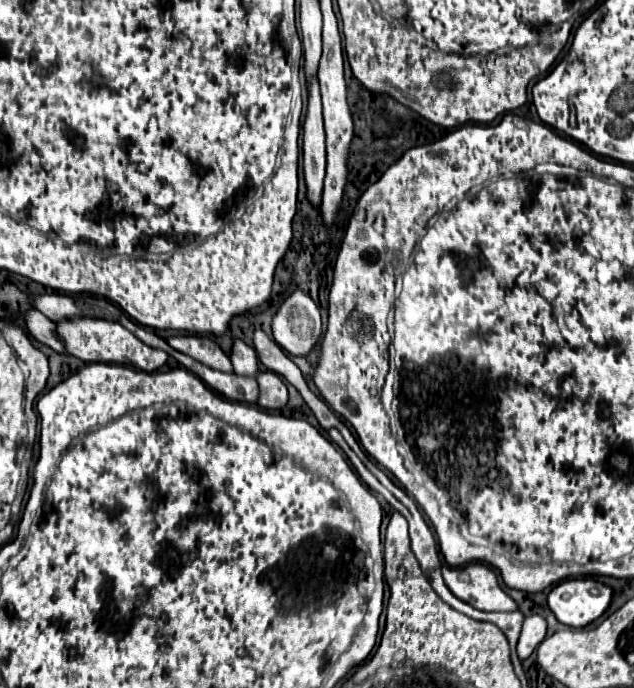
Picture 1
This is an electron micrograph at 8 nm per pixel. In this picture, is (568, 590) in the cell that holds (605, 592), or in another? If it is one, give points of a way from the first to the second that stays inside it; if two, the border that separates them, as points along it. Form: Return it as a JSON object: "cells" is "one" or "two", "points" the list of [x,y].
{"cells":"one","points":[[603,599],[586,598],[576,584]]}

